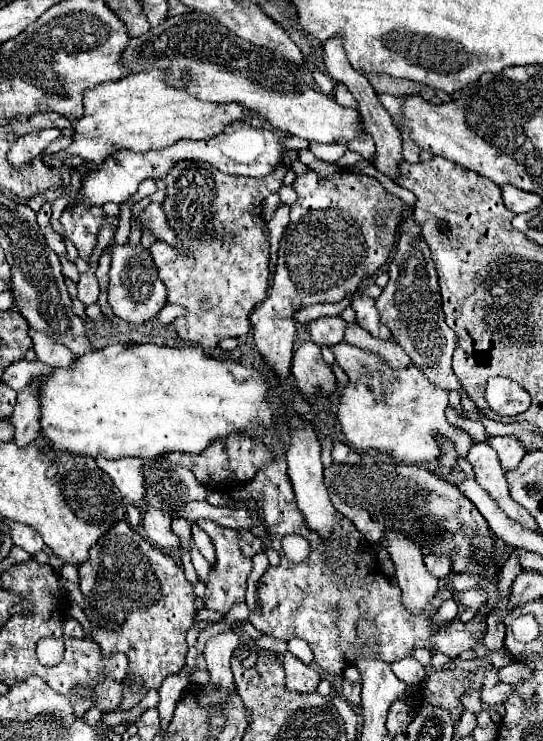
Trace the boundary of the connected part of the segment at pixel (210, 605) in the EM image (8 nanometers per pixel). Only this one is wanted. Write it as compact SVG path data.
M197 521L197 525L211 537L217 553L217 563L211 567L209 579L207 579L207 593L205 593L205 607L211 611L217 611L221 615L227 615L227 611L233 607L235 601L245 599L245 587L247 587L247 577L251 573L251 559L245 557L239 549L239 535L233 529L225 529L213 521Z

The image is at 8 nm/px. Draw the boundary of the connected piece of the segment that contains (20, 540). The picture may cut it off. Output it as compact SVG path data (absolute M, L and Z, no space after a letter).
M3 519L3 523L9 523L9 531L13 535L13 543L21 549L25 549L27 553L37 553L43 549L43 539L39 537L39 533L35 529L31 529L29 525L17 523L17 521L7 521Z

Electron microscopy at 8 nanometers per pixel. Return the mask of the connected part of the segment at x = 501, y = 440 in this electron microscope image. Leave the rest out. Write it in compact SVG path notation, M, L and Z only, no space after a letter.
M505 435L505 437L489 437L487 443L497 451L499 455L499 461L501 461L501 467L507 471L507 469L513 469L519 465L519 461L523 459L523 455L527 453L527 449L519 443L517 437L513 435Z

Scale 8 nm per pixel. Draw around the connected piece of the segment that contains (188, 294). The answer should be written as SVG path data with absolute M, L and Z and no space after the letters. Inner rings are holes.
M181 161L165 179L155 181L157 189L165 191L163 211L185 251L179 253L161 241L151 245L159 279L167 287L167 301L187 309L187 317L173 323L181 339L215 347L225 337L245 337L249 333L249 315L267 297L269 287L267 229L263 217L255 217L253 209L269 193L279 191L287 171L287 165L281 163L267 177L247 179L225 175L209 163Z

